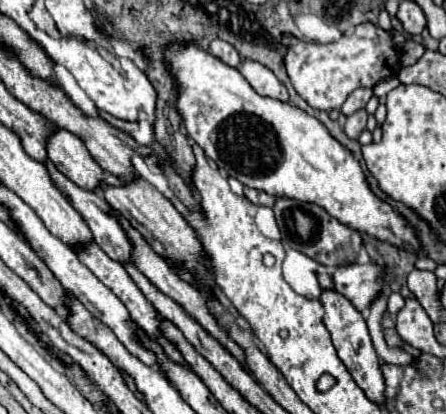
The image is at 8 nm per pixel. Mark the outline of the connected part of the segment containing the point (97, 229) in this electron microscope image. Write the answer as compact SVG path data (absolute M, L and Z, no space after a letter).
M45 161L45 167L47 167L47 171L49 171L49 177L51 177L53 185L69 199L69 203L81 213L81 217L83 217L85 223L89 225L95 243L97 243L111 259L115 259L115 261L119 261L119 263L131 263L131 249L133 249L133 247L131 247L131 241L127 239L127 233L123 231L123 227L119 225L119 221L109 213L109 211L111 211L111 205L107 205L107 201L103 201L103 197L99 197L99 193L87 191L87 189L75 185L71 179L67 179L63 173L59 173L57 167L55 167L51 161Z

